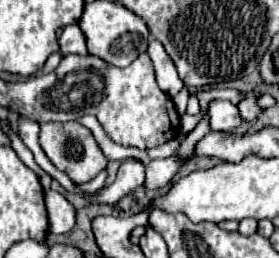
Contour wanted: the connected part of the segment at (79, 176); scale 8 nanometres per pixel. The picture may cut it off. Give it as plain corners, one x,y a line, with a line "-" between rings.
66,121
66,123
44,123
40,125
40,147
48,155
48,159
64,171
74,183
86,183
94,179
100,171
106,169
108,159
100,151
98,143
94,141
90,129
80,125
78,121

